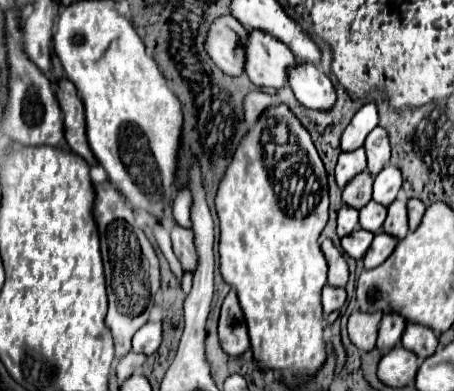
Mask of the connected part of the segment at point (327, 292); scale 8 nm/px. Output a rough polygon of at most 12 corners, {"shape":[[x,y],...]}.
{"shape":[[344,287],[322,289],[324,313],[338,311],[346,301]]}

